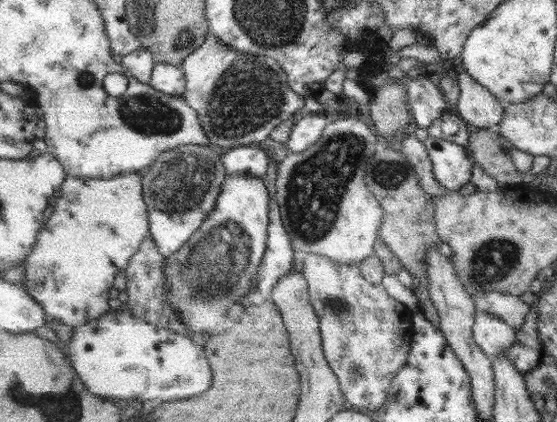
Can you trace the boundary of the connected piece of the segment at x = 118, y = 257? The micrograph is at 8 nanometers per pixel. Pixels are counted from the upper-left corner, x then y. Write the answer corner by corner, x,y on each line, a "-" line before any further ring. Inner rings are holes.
124,173
108,179
67,176
62,183
62,195
55,200
51,219
39,232
33,254
24,263
26,290
43,306
49,318
76,328
107,314
109,289
115,283
115,275
124,272
143,241
150,238
150,214
143,197
142,175

